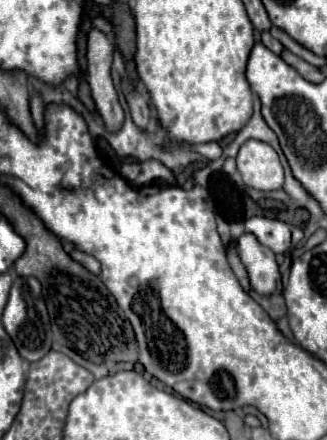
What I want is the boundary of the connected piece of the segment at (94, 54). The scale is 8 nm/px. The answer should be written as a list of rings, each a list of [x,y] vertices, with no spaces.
[[[91,29],[87,33],[87,81],[97,111],[105,121],[105,127],[109,131],[117,131],[123,123],[123,109],[119,105],[117,91],[111,81],[111,61],[113,61],[111,39],[105,33]]]

